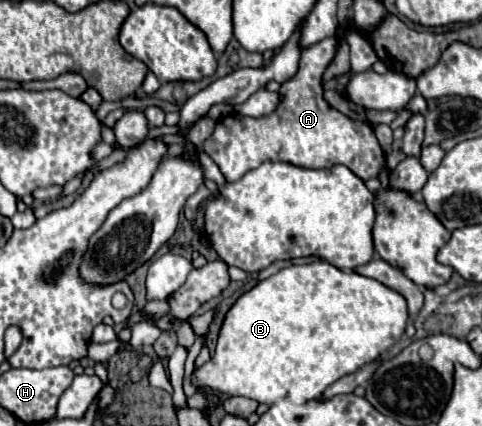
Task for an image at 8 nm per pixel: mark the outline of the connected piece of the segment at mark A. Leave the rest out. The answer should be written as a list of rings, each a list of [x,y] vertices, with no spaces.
[[[317,45],[301,53],[299,71],[291,81],[281,85],[281,103],[271,115],[253,119],[233,113],[215,125],[213,135],[203,143],[203,151],[219,165],[227,181],[239,181],[247,171],[259,167],[267,159],[307,169],[345,165],[365,181],[379,177],[385,167],[385,155],[373,127],[363,121],[349,119],[323,99],[323,89],[315,85],[315,59]]]

